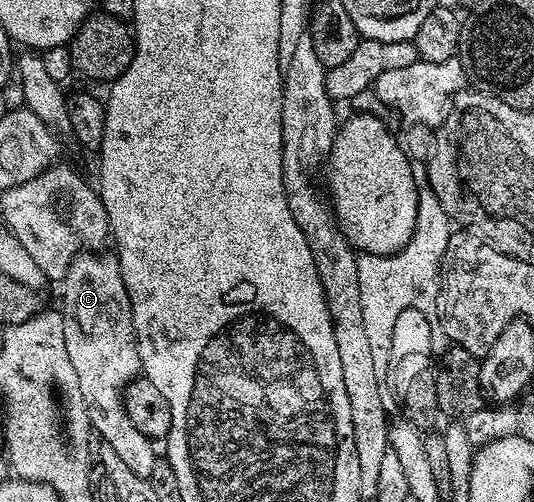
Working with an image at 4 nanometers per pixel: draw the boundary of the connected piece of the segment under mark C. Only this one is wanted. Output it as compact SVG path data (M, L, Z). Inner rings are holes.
M84 251L75 256L71 260L71 266L66 275L64 275L61 282L61 288L63 288L63 306L61 306L61 312L63 315L63 322L65 323L65 347L69 350L69 359L73 363L73 371L78 379L78 389L82 395L83 403L85 405L86 413L88 415L90 428L97 434L99 433L101 440L106 446L115 451L115 454L124 461L137 476L150 478L153 463L157 460L157 453L153 449L154 442L133 425L133 421L129 419L127 409L123 405L123 392L127 386L136 380L141 373L143 364L141 363L141 355L139 354L139 344L135 338L135 328L133 327L133 311L131 310L131 304L129 303L129 295L125 291L125 279L121 279L121 267L119 266L119 259L111 251Z

